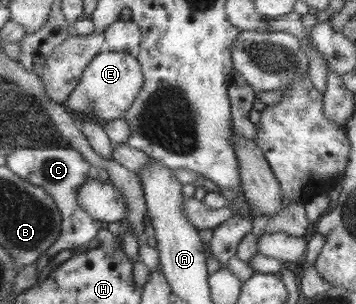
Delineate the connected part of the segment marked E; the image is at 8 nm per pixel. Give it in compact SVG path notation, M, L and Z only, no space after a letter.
M108 50L97 52L93 59L83 68L81 78L71 94L64 101L64 107L76 119L108 121L123 119L124 113L143 86L143 75L136 57L125 52Z

